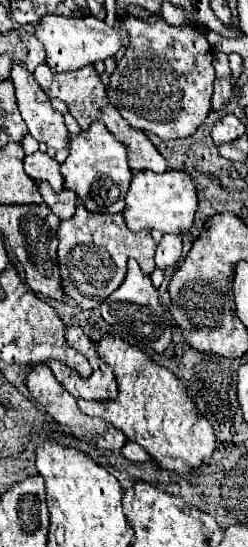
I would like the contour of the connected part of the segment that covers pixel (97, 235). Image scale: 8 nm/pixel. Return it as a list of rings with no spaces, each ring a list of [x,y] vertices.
[[[82,202],[76,204],[76,214],[70,220],[60,222],[56,232],[58,238],[58,262],[60,262],[60,278],[64,286],[66,298],[88,310],[102,304],[124,280],[126,276],[126,262],[134,258],[140,262],[144,274],[150,274],[154,264],[156,242],[150,236],[150,230],[130,232],[124,224],[122,214],[100,214],[88,212]]]

